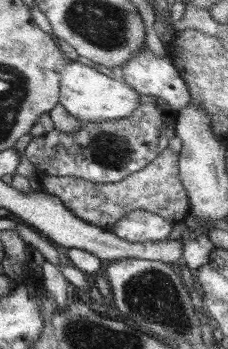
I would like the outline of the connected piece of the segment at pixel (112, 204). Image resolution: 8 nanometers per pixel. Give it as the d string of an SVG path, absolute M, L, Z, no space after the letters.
M166 148L146 167L118 183L91 183L76 177L46 176L40 173L38 177L43 192L58 197L74 216L101 229L109 229L126 214L137 210L148 211L175 225L184 222L190 211L189 199L179 179L177 153Z

